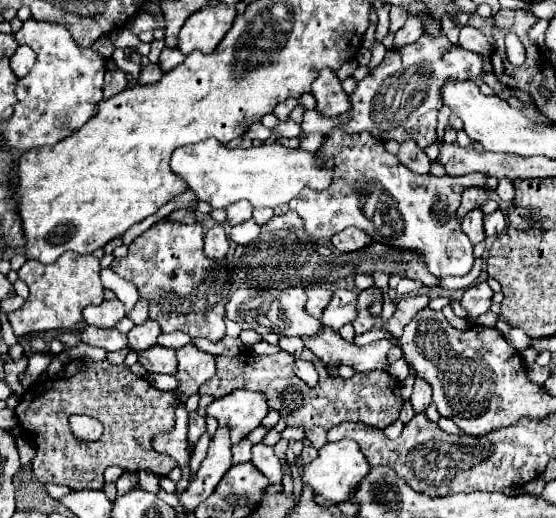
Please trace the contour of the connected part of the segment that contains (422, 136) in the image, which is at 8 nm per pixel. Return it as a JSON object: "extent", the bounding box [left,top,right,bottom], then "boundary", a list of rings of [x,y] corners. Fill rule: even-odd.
{"extent":[303,34,483,148],"boundary":[[[423,34],[421,40],[407,44],[399,50],[389,50],[383,62],[371,70],[349,96],[351,108],[337,120],[323,118],[317,110],[307,110],[303,118],[303,132],[329,134],[341,128],[347,134],[369,132],[379,140],[415,140],[421,148],[431,146],[437,140],[437,114],[443,106],[441,88],[447,80],[469,80],[481,74],[483,60],[477,52],[453,46],[445,34],[429,36]]]}

